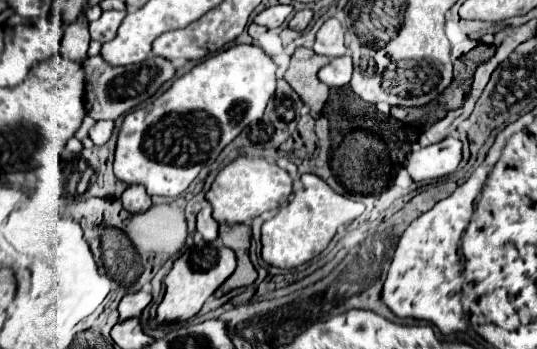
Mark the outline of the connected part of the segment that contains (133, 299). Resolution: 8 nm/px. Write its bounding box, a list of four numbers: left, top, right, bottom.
[119,292,151,320]

